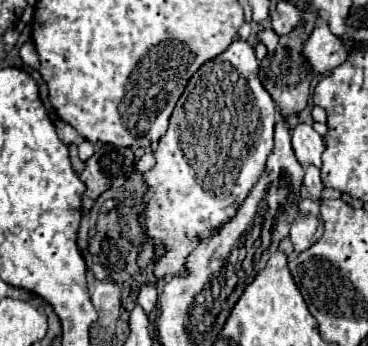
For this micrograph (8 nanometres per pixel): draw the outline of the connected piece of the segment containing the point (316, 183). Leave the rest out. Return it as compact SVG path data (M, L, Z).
M308 167L308 169L306 169L304 185L306 185L306 189L310 191L312 199L316 199L316 201L320 201L320 199L322 199L324 183L322 183L322 179L320 179L320 169L318 169L318 167Z

